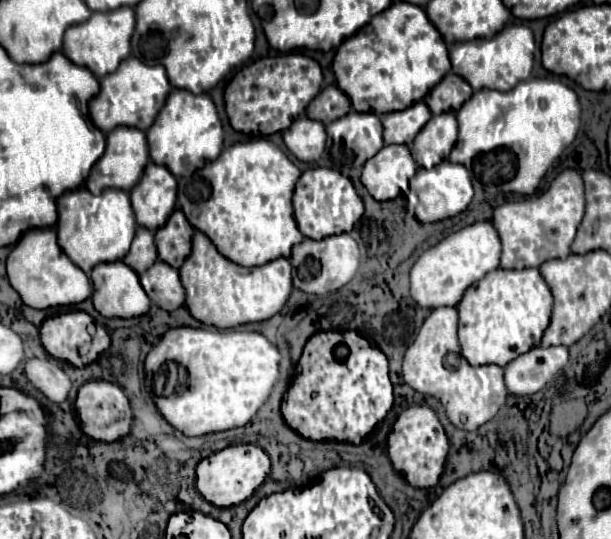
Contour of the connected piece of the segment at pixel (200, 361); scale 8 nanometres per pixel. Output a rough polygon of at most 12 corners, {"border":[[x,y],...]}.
{"border":[[171,328],[145,360],[187,368],[155,394],[185,436],[245,426],[279,378],[259,332]]}

